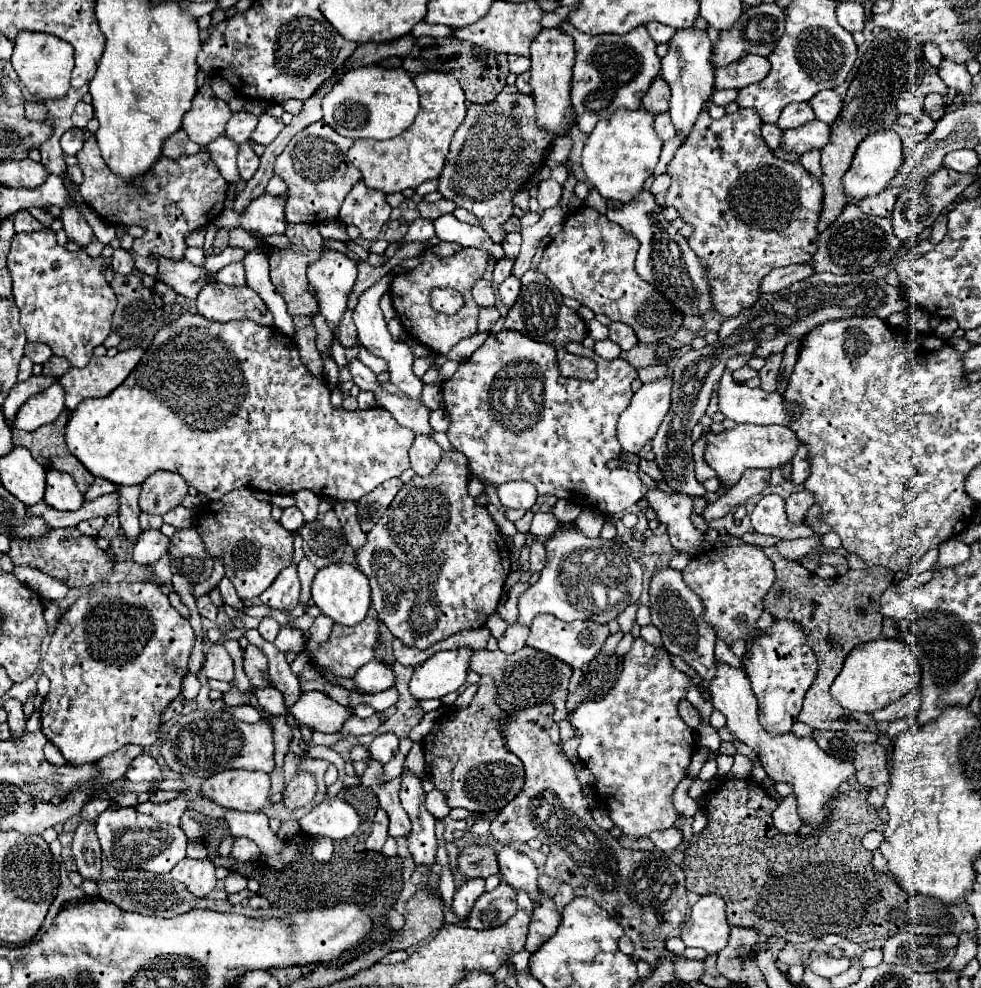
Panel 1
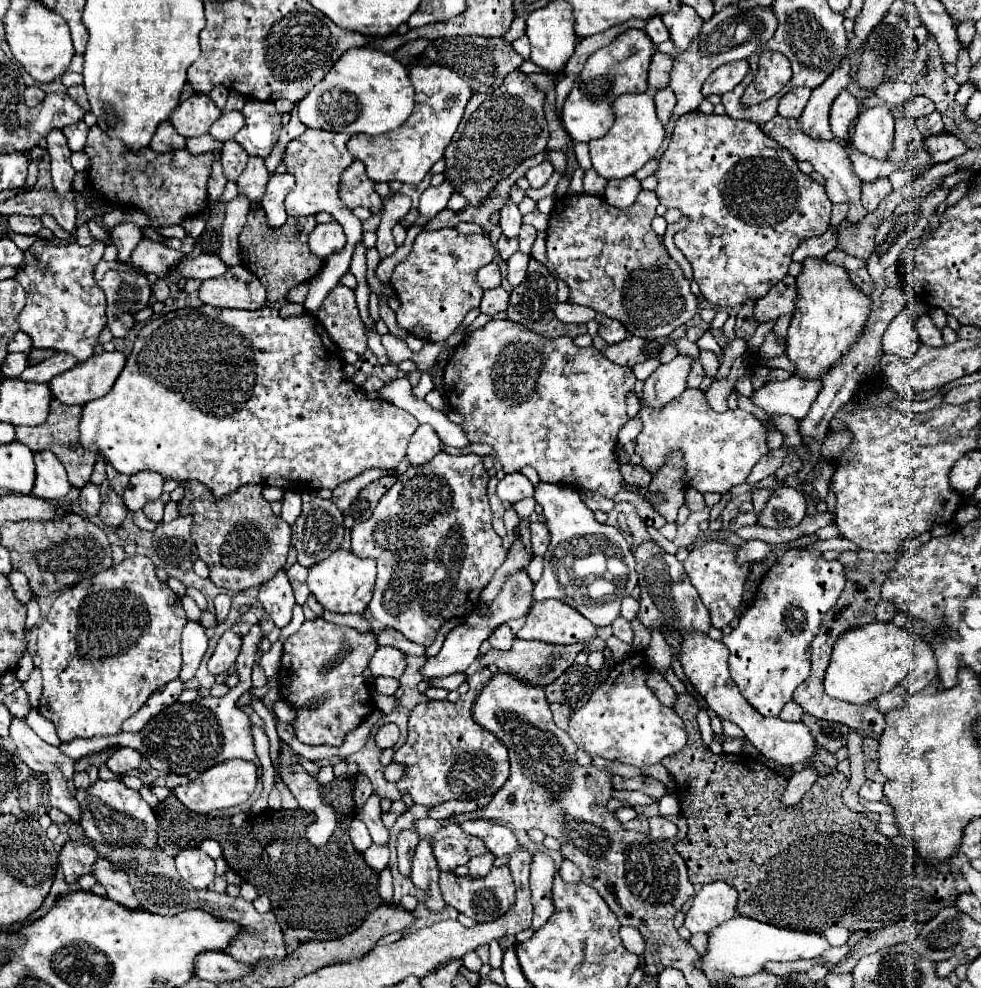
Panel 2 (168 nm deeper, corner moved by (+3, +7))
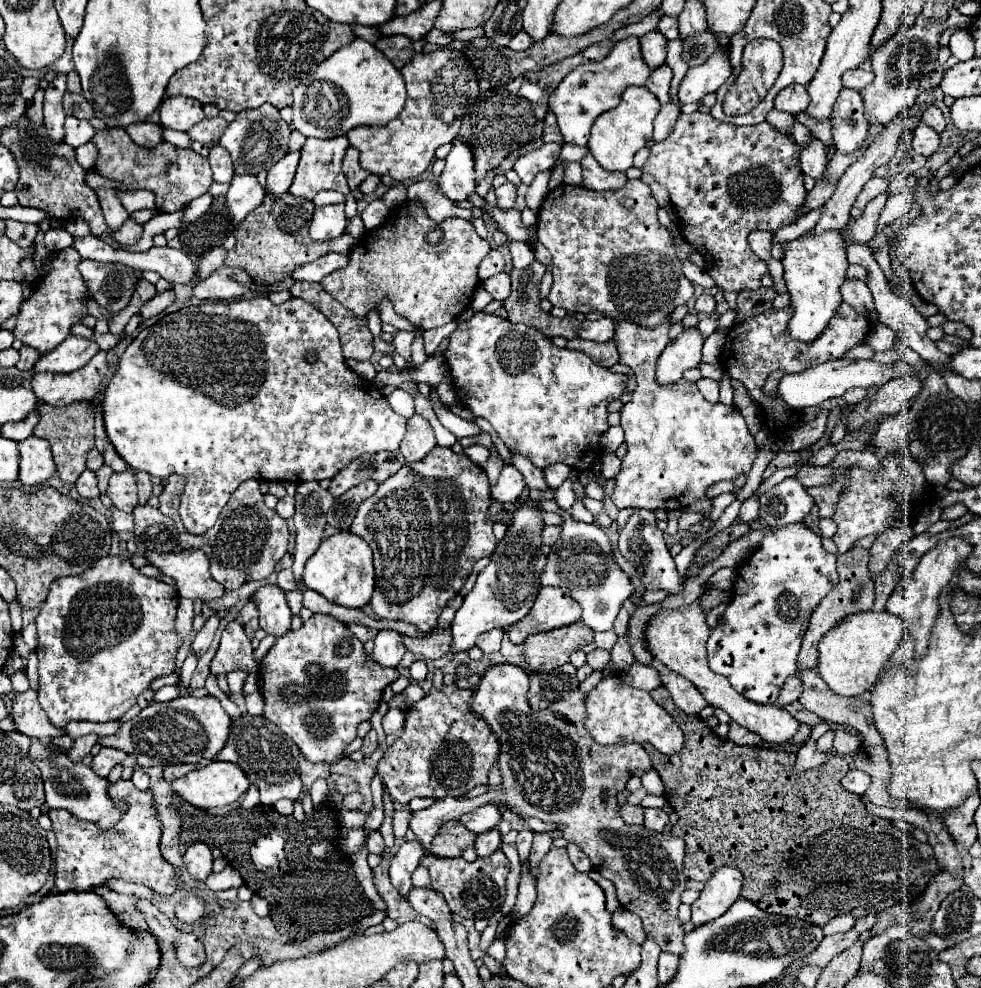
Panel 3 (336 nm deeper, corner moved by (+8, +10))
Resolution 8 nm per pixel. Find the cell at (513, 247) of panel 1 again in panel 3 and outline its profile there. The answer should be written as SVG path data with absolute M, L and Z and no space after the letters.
M506 182L504 186L496 188L496 206L500 210L504 210L504 212L510 210L514 206L514 200L516 200L516 186L514 184Z

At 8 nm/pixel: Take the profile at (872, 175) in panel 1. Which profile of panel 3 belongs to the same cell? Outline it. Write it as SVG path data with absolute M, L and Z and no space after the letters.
M922 16L916 18L914 26L902 26L888 44L880 46L870 54L872 58L872 68L874 68L874 82L864 88L862 100L864 100L864 114L870 126L874 124L888 124L898 112L908 108L916 96L918 96L918 82L924 78L932 68L938 58L938 38L946 30L946 26L932 24L924 20Z

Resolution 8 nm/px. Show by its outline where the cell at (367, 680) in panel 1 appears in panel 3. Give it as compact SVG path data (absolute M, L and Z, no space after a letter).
M380 630L374 638L374 654L372 658L384 668L396 668L404 656L406 648L400 640L400 632L396 630Z

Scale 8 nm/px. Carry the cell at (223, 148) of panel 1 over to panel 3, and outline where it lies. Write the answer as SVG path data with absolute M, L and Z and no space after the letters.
M164 130L164 140L178 146L178 148L190 148L192 140L186 132L176 132L176 130Z

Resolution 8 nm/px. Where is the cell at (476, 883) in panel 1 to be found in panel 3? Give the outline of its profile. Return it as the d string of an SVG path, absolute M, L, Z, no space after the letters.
M498 830L496 832L484 832L484 836L476 838L474 848L476 848L478 858L490 856L492 852L496 852L500 848L500 832Z

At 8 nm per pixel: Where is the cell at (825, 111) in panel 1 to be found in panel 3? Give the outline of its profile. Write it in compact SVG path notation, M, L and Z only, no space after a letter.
M842 88L834 104L830 124L838 152L850 154L862 144L868 134L868 122L864 120L862 96L856 90Z

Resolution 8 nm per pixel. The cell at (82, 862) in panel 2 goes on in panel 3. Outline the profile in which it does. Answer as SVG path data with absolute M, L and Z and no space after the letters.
M118 780L110 784L110 796L114 800L126 800L130 808L120 820L120 824L116 824L116 828L108 832L98 830L94 824L88 824L84 820L76 820L70 812L48 812L52 820L52 830L58 840L56 888L60 892L90 890L94 886L104 884L108 878L122 878L126 882L144 884L162 894L172 894L176 890L176 870L160 856L158 850L162 826L154 816L150 790L142 792L132 782Z

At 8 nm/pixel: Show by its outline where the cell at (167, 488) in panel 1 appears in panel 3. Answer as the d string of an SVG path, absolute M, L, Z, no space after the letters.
M126 470L120 474L112 474L110 484L108 484L108 496L114 502L118 510L132 512L138 506L138 496L136 496L136 474L134 470Z

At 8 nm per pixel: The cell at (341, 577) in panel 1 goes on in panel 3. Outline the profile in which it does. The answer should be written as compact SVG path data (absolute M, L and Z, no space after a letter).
M340 532L332 538L326 538L320 548L310 556L302 576L306 588L316 590L326 600L348 606L348 608L362 608L368 604L372 590L374 590L374 568L372 568L372 550L370 546L352 536L350 532Z

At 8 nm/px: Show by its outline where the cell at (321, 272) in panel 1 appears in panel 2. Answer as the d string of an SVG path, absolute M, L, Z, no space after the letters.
M335 219L329 223L317 225L309 235L311 253L317 257L329 257L331 253L341 251L343 245L345 245L345 233Z

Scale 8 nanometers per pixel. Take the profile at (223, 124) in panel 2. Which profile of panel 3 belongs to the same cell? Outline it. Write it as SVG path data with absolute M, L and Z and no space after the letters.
M220 116L218 118L204 118L200 124L192 126L188 130L188 134L190 134L192 140L198 140L198 142L210 146L210 144L216 144L220 140L220 136L224 134L224 130L228 126L230 124L224 118L220 118Z

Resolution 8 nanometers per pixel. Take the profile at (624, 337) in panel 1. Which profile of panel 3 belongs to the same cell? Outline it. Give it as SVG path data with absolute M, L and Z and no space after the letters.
M598 318L594 322L590 320L584 320L582 326L580 326L580 338L584 340L594 340L594 342L606 342L606 340L612 340L614 338L614 330L616 330L616 324L612 318Z

